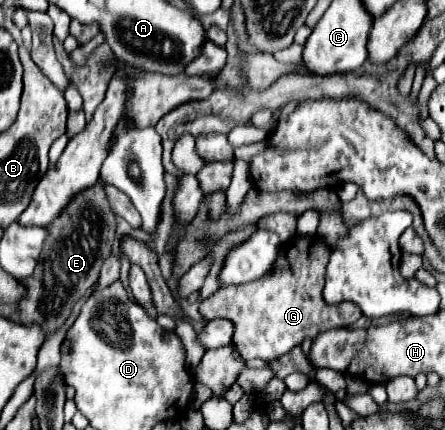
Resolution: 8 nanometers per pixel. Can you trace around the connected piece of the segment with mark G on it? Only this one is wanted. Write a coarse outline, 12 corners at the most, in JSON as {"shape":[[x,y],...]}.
{"shape":[[281,245],[263,279],[221,287],[205,319],[245,361],[279,359],[363,315],[323,299],[331,249]]}

